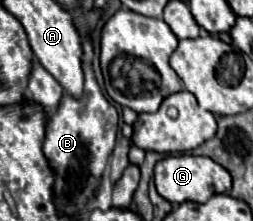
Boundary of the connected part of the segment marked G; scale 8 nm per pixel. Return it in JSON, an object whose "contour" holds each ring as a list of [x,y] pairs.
{"contour":[[[179,154],[179,156],[167,156],[157,162],[155,166],[155,186],[157,192],[169,200],[171,204],[181,204],[183,200],[191,202],[207,202],[213,194],[223,194],[231,188],[231,176],[229,172],[213,162],[207,156],[191,156],[191,154]]]}

